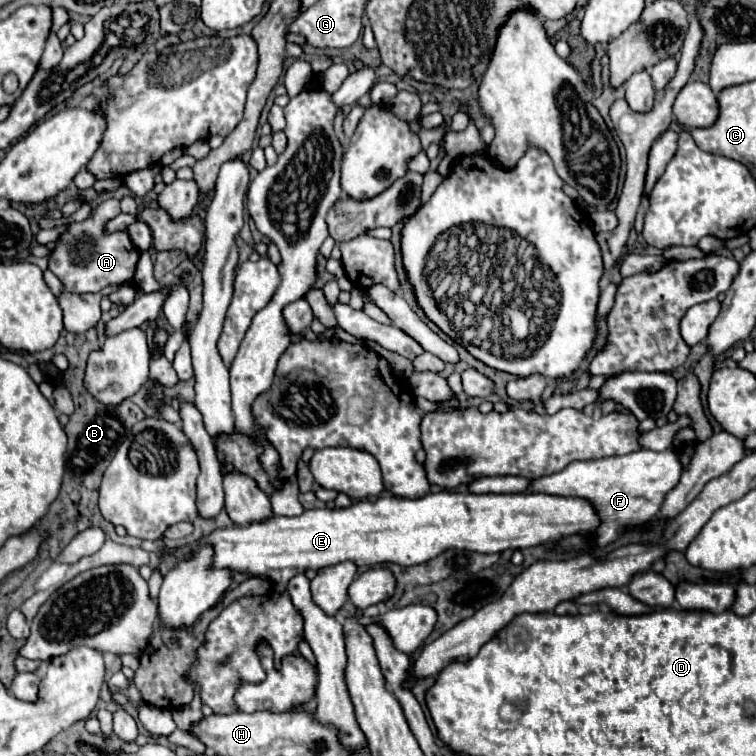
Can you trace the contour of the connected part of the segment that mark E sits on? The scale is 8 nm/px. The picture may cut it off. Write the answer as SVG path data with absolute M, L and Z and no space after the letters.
M439 492L427 494L419 500L381 496L375 502L357 502L349 508L311 508L301 516L271 516L263 522L251 522L247 526L217 528L209 536L201 538L201 544L213 548L213 568L227 568L231 572L241 572L247 576L261 576L271 580L273 590L283 592L289 580L309 568L319 570L345 560L357 566L377 566L377 564L401 564L415 566L437 558L443 550L459 548L469 552L493 554L503 550L521 550L529 546L559 542L569 534L587 534L599 526L599 516L595 514L591 502L581 498L563 498L549 494L467 494L467 492Z

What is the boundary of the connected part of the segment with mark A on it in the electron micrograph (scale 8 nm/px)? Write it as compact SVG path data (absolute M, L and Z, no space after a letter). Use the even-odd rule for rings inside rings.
M107 198L105 202L97 204L83 222L69 222L67 230L57 238L57 244L49 254L49 270L63 282L67 292L99 292L109 284L123 284L133 280L139 250L133 246L125 230L111 234L105 232L105 224L117 214L121 214L119 200Z

